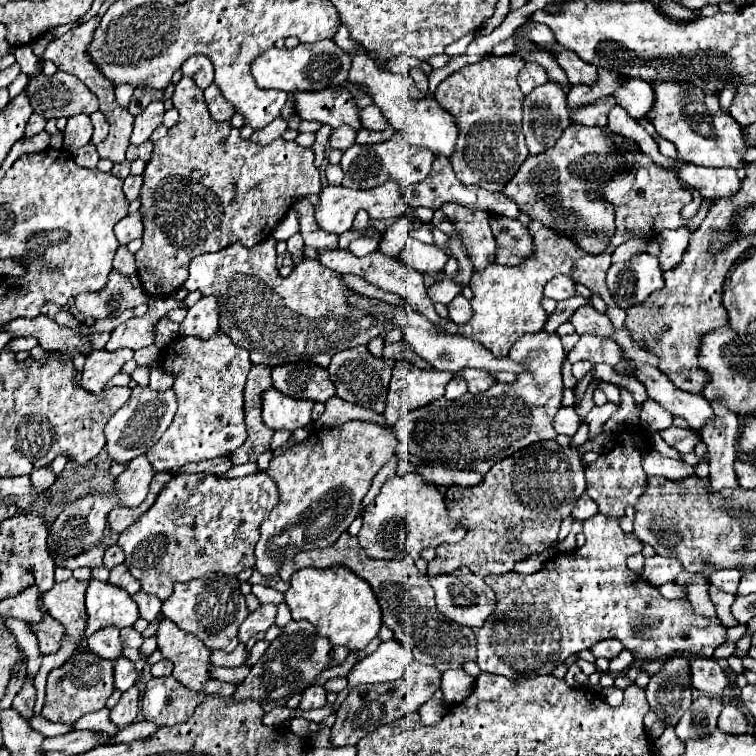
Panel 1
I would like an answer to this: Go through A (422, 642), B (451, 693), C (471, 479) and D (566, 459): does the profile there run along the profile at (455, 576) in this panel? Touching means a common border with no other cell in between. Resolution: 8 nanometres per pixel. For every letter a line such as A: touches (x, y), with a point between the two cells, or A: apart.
A: touches (443, 613)
B: apart
C: apart
D: touches (452, 570)

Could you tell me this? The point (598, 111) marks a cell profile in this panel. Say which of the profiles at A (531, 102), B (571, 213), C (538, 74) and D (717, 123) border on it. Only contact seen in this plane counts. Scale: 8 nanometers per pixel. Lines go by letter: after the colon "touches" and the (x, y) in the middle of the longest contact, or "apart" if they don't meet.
A: touches (569, 117)
B: touches (588, 126)
C: apart
D: apart

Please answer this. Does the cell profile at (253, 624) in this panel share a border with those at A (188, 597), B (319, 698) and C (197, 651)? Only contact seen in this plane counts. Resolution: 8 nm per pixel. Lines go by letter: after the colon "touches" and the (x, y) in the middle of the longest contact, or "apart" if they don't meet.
A: touches (239, 627)
B: apart
C: apart

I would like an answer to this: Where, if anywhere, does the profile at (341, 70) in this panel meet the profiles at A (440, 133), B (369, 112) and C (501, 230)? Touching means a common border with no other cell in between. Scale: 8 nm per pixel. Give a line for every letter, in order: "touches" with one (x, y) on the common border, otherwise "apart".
A: touches (349, 68)
B: apart
C: apart

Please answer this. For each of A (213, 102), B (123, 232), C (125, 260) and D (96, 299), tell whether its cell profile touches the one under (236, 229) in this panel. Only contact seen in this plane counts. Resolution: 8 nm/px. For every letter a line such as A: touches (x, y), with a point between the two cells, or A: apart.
A: touches (209, 111)
B: touches (142, 223)
C: touches (135, 262)
D: touches (144, 291)

